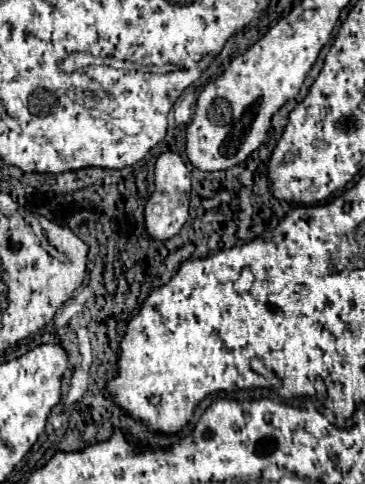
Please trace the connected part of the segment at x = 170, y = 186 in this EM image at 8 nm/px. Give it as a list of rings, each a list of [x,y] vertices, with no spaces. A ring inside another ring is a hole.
[[[168,151],[158,157],[156,169],[154,169],[154,187],[156,189],[144,207],[144,227],[150,235],[150,239],[168,241],[170,237],[178,235],[178,231],[188,221],[188,207],[190,207],[190,193],[192,193],[190,173],[188,173],[186,165],[182,163],[180,155]]]

